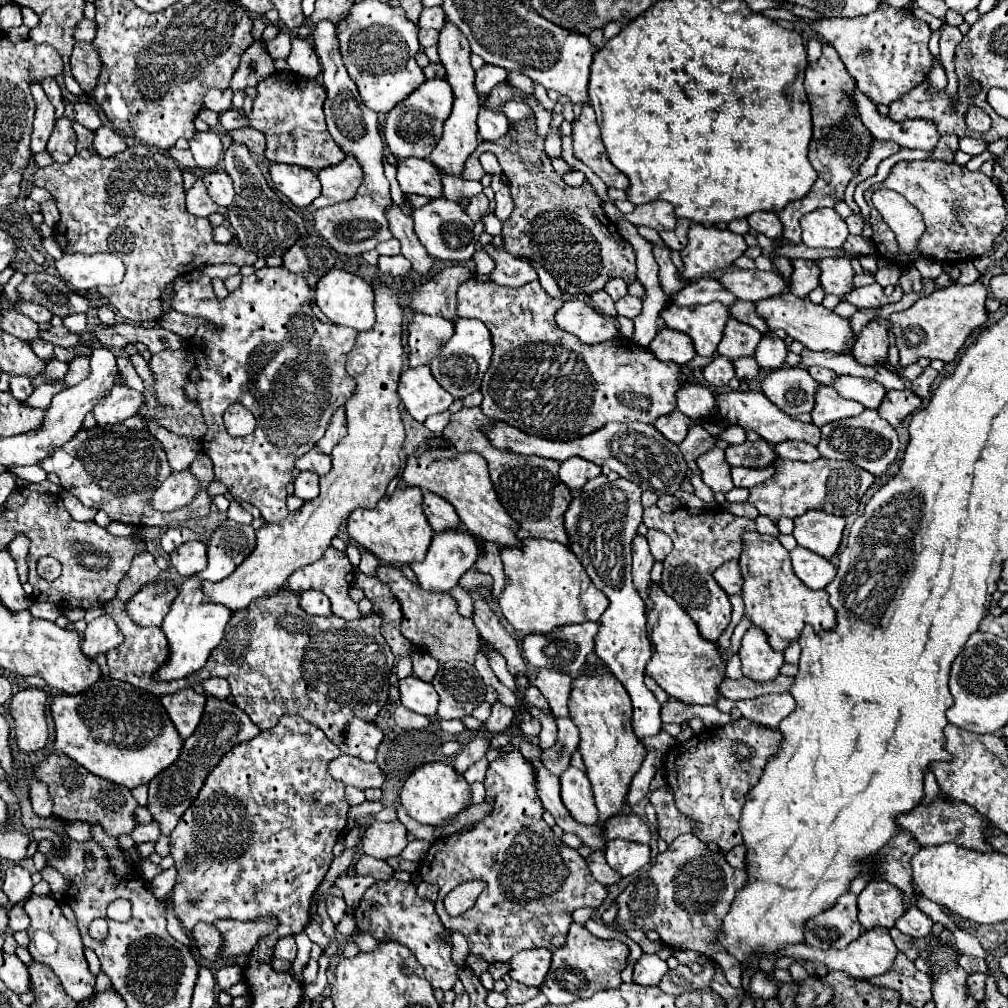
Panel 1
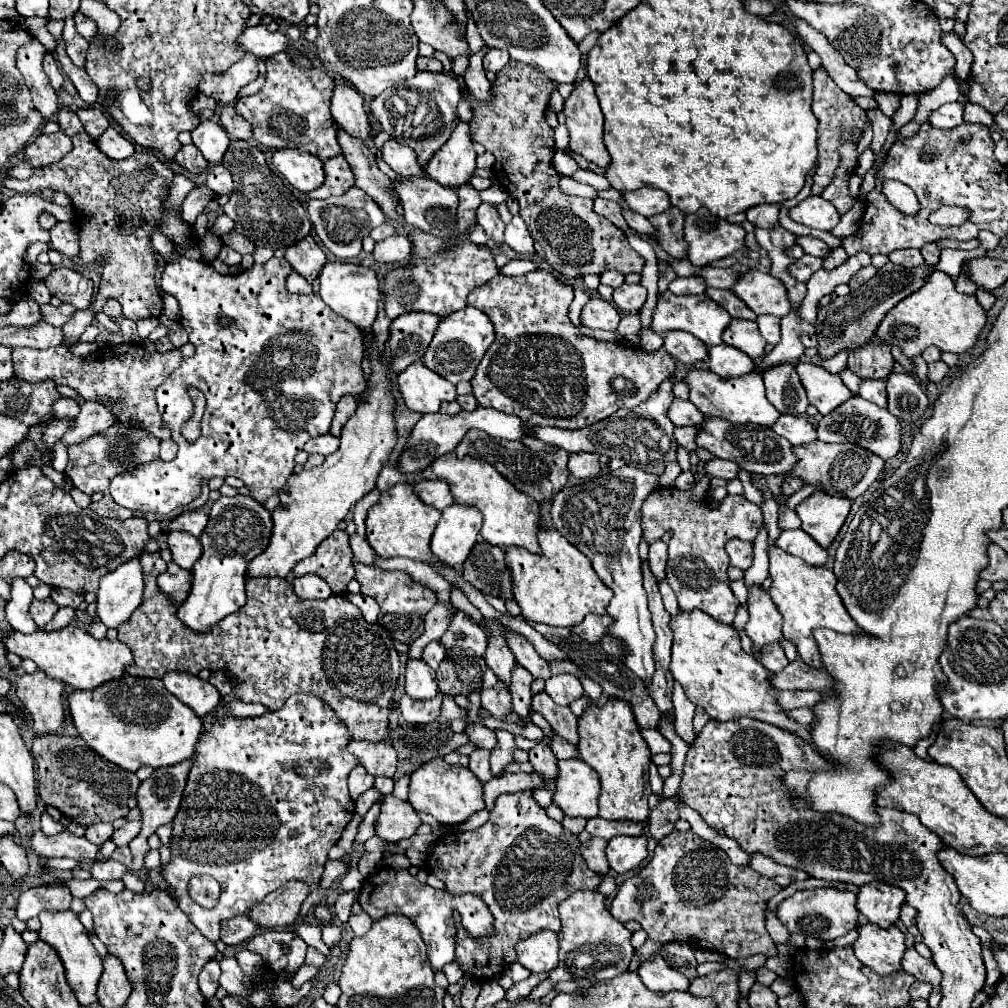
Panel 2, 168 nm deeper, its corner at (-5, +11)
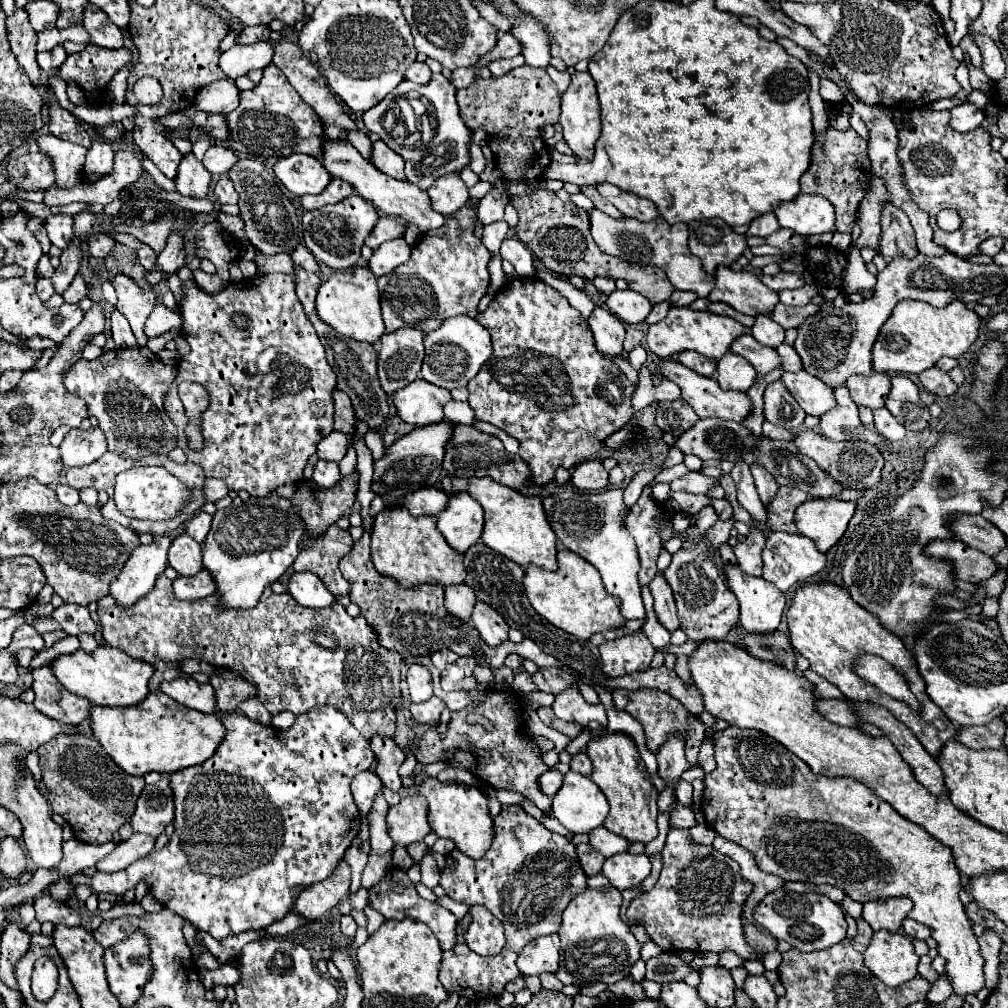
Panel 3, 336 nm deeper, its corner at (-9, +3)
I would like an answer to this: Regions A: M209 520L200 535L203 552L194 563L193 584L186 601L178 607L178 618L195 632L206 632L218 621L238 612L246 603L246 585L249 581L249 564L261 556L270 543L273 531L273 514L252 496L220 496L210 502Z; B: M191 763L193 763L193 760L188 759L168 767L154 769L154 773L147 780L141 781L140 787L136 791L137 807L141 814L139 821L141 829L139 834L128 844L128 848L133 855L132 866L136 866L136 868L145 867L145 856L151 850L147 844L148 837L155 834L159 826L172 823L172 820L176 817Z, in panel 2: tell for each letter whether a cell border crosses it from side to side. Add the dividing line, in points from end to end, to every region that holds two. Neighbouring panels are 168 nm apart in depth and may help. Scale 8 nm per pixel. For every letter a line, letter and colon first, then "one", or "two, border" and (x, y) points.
A: one
B: one

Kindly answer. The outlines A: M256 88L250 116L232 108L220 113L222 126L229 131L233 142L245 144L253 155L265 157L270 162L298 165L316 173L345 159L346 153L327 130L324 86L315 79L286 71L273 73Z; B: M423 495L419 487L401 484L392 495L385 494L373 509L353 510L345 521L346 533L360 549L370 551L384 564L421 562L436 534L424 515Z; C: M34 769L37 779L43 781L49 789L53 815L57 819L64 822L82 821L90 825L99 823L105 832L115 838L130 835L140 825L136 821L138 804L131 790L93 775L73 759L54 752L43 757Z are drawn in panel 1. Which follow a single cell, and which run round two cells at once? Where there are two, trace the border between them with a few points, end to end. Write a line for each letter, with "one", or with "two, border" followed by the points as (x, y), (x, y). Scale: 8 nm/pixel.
A: two, border (229, 133), (241, 126), (250, 125), (256, 127), (266, 140), (264, 156)
B: one
C: one

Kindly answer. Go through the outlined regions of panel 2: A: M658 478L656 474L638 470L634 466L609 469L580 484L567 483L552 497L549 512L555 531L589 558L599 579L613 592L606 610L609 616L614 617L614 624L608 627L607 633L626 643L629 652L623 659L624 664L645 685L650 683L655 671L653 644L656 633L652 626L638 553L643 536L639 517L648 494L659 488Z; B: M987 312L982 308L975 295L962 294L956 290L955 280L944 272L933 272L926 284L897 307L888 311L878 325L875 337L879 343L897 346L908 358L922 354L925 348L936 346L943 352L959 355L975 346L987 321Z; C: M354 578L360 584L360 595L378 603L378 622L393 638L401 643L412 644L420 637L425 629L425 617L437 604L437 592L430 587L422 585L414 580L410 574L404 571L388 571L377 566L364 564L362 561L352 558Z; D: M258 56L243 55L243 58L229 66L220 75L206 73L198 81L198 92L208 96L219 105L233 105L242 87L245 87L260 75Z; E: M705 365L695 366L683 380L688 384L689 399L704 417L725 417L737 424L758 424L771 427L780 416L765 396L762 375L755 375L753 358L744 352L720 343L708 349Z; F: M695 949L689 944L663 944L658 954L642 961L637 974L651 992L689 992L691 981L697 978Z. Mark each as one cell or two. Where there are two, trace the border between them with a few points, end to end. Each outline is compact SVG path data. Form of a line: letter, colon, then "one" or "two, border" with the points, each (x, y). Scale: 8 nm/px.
A: one
B: one
C: one
D: one
E: two, border (705, 364), (710, 370), (723, 378), (737, 377), (753, 371)
F: two, border (659, 953), (672, 968), (691, 980)

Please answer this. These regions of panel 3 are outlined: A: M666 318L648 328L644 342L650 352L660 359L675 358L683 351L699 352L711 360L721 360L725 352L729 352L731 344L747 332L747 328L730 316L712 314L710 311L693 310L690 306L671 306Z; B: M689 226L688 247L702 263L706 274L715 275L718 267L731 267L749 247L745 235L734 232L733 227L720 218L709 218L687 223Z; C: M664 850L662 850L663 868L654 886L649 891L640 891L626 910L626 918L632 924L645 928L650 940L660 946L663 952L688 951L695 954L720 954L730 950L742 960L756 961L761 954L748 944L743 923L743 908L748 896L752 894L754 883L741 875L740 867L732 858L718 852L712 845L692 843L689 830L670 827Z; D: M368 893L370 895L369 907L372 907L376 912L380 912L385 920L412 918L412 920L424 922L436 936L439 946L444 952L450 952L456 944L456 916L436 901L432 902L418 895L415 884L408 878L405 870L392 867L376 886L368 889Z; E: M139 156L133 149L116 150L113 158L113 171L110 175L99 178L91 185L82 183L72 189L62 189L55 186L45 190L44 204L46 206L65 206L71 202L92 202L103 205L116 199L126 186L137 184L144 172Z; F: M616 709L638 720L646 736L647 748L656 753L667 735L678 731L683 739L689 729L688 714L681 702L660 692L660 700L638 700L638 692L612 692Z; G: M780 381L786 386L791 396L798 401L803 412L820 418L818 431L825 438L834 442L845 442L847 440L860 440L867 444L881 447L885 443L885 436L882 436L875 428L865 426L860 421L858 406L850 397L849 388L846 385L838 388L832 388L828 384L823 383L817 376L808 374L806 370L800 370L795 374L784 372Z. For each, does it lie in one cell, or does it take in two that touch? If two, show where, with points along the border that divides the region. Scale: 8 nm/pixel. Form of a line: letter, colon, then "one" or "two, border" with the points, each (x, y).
A: one
B: one
C: one
D: one
E: one
F: one
G: two, border (834, 389), (836, 405), (819, 417)

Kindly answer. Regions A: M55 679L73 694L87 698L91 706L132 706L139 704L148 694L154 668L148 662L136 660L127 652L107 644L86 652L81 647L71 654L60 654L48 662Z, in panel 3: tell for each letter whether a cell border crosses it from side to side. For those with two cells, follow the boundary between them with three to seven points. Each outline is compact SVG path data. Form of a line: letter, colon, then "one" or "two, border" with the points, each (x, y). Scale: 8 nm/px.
A: one

